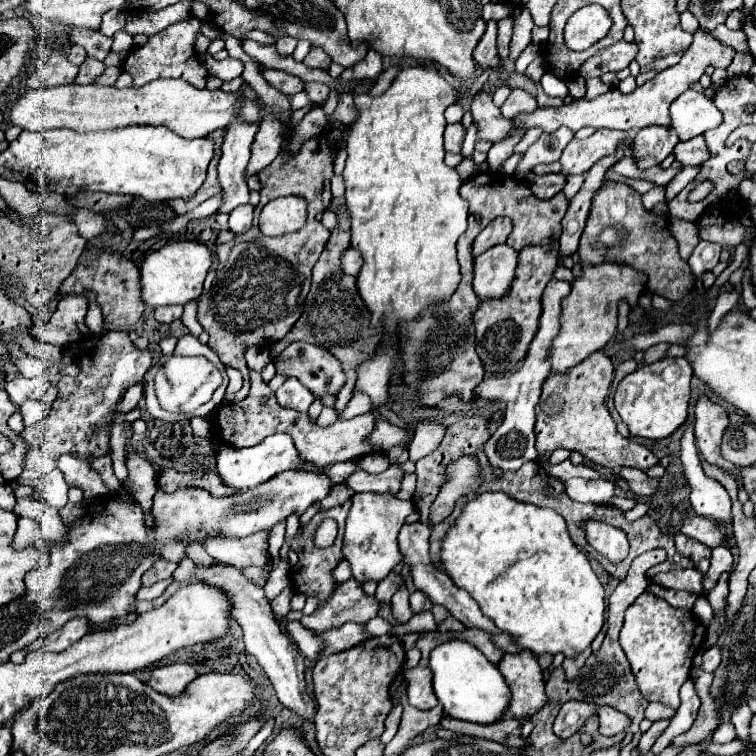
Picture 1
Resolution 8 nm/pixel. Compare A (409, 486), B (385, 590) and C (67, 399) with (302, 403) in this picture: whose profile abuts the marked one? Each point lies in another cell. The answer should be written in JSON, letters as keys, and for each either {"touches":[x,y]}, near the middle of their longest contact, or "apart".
{"A":"apart","B":"apart","C":"apart"}

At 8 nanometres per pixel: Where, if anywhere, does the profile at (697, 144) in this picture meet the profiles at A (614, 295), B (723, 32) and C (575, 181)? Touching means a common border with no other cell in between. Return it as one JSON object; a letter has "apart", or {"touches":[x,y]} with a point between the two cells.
{"A":"apart","B":"apart","C":"apart"}

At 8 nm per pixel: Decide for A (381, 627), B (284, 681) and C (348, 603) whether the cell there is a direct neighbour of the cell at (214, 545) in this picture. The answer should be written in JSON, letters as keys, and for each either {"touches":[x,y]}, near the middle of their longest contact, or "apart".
{"A":"apart","B":{"touches":[231,565]},"C":"apart"}

